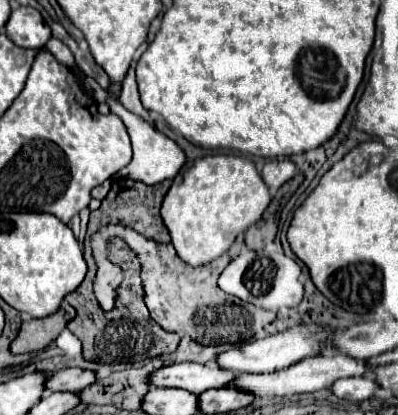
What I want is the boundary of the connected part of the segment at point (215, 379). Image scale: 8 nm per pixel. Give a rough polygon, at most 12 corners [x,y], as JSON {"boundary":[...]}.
{"boundary":[[171,363],[151,373],[153,387],[189,393],[225,387],[235,375],[209,363]]}

